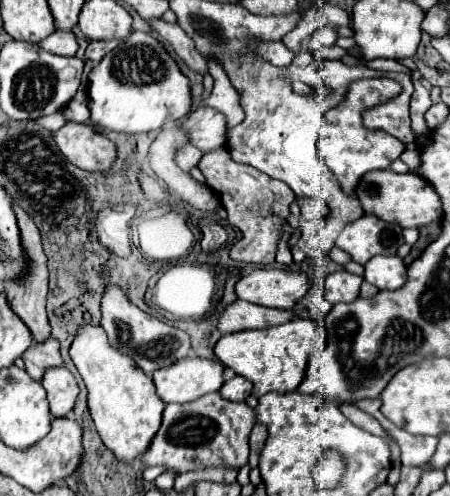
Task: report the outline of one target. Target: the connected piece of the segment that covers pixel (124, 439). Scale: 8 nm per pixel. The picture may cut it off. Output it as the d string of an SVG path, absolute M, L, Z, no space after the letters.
M101 325L79 327L71 343L71 359L85 381L87 407L105 447L111 449L117 459L127 463L135 457L141 457L143 449L147 449L147 445L151 443L151 437L155 437L155 433L159 431L161 415L165 409L165 403L155 393L153 379L145 375L135 365L135 361L131 361L131 357L119 353L119 349L109 345L109 339Z

